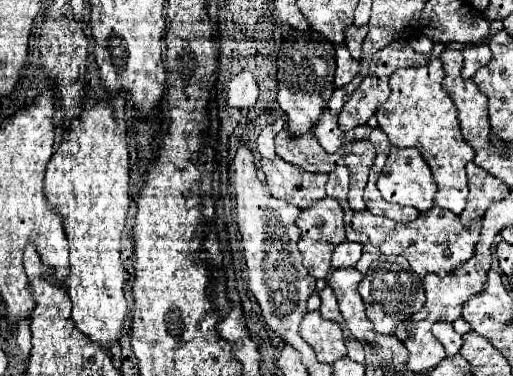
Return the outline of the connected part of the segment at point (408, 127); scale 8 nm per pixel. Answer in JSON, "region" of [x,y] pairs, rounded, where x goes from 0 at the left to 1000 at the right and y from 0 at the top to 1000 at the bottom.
{"region":[[[862,117],[846,122],[838,170],[819,181],[780,181],[760,202],[760,261],[733,293],[733,319],[764,388],[819,399],[854,489],[846,543],[897,569],[912,521],[912,473],[904,447],[908,431],[924,426],[924,399],[901,367],[889,282],[862,229],[865,186],[854,154],[862,128]]]}

